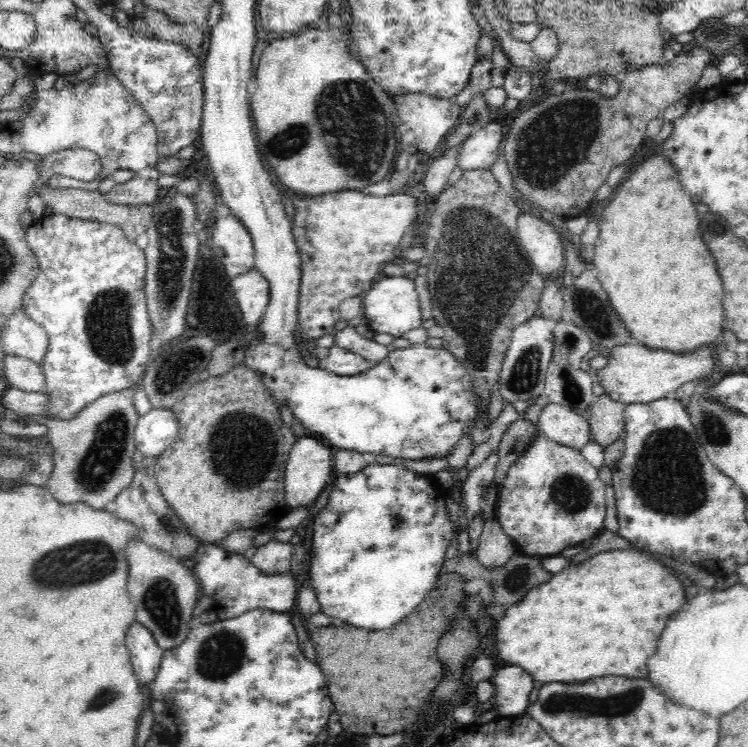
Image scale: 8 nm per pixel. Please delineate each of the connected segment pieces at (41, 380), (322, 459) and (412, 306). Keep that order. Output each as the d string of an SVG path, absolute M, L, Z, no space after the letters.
M8 354L4 358L5 376L10 387L24 392L43 392L47 379L42 367L28 358Z
M306 433L297 437L286 461L286 503L290 508L312 505L320 492L328 486L330 480L334 477L333 453L314 435Z
M402 276L386 277L372 283L362 294L363 315L373 333L392 334L402 338L404 332L418 328L424 322L420 312L414 281Z

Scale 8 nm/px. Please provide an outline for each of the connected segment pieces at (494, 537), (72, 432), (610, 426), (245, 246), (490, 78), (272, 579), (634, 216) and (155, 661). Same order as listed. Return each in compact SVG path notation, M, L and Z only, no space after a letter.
M493 481L489 484L486 505L482 509L486 524L484 524L484 530L479 536L476 555L477 561L488 570L502 568L504 564L508 564L508 560L517 552L512 541L507 537L507 534L502 532L496 522L495 502L496 496L498 496L497 488L498 484L494 484Z
M135 387L123 388L99 396L82 407L72 419L58 419L44 414L14 418L20 425L38 424L46 427L46 438L53 450L54 468L46 486L62 504L86 502L88 506L104 508L136 474L133 460L137 456L134 440L139 415L132 407Z
M606 392L597 396L589 409L590 440L604 448L616 440L625 428L624 408L624 403L612 400Z
M234 213L214 217L209 244L216 258L226 266L228 276L244 274L255 267L252 236Z
M490 53L479 56L471 70L468 84L454 98L454 101L464 108L478 94L484 94L486 90L492 87L502 87L506 82L506 74L508 74L509 68L510 65L506 67L495 66Z
M203 544L196 552L196 566L194 574L202 586L204 594L216 594L216 612L220 620L233 619L251 609L266 608L274 612L295 610L297 592L294 588L294 579L291 572L268 574L262 573L251 562L244 562L242 556L230 554L224 548Z
M656 152L636 165L627 180L620 182L603 203L597 220L599 232L592 265L599 271L599 282L615 312L634 339L653 349L677 353L693 351L721 340L725 294L722 278L716 270L714 256L708 254L710 250L702 240L700 216L692 195L682 188L675 167L666 155Z
M134 622L127 629L125 645L129 650L133 675L140 685L151 684L163 657L163 650L157 645L153 634L139 622Z

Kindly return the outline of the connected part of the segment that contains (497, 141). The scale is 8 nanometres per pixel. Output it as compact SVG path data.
M496 121L472 132L462 144L458 166L465 171L492 168L501 156L502 138L502 125Z

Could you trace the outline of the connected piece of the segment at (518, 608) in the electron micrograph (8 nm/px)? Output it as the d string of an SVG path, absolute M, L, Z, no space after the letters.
M624 548L624 550L610 550L610 552L598 552L598 556L592 556L584 562L580 562L578 566L570 566L570 568L562 568L558 574L554 574L550 578L550 582L534 588L528 592L528 596L518 602L514 608L510 606L505 610L504 618L500 622L496 622L496 648L498 648L498 656L504 662L510 664L518 664L522 668L526 668L534 680L540 682L574 682L574 680L588 680L594 676L608 676L608 674L616 674L616 676L638 676L638 678L646 678L646 662L648 658L656 652L658 648L658 636L662 634L662 628L666 626L666 620L670 618L670 614L674 614L678 608L682 608L686 604L686 594L684 594L684 586L678 580L680 576L676 576L668 566L660 564L658 560L650 558L646 552L638 552L632 548Z

